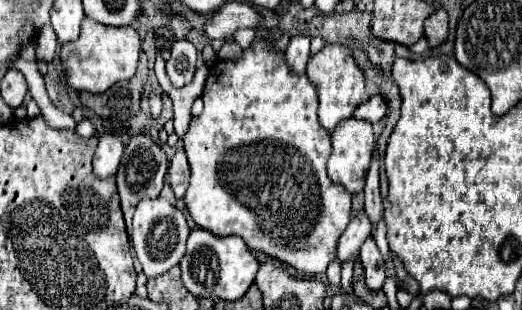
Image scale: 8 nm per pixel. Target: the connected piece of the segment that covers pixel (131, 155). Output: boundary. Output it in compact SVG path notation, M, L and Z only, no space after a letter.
M138 135L138 137L134 137L126 145L124 155L122 155L122 163L120 163L118 173L116 173L116 183L118 183L118 193L120 193L120 201L122 201L122 211L124 211L126 225L132 223L134 207L136 207L136 203L140 199L156 199L160 195L160 189L164 185L166 169L168 169L166 153L148 135Z

